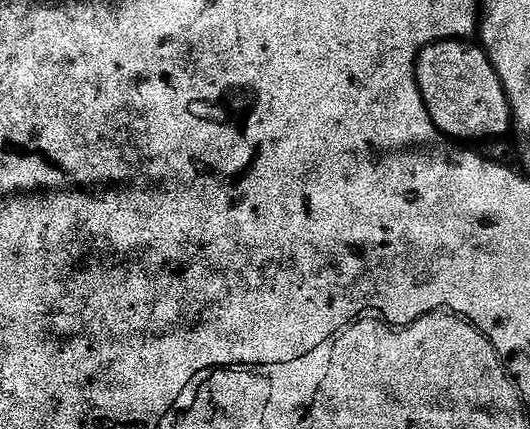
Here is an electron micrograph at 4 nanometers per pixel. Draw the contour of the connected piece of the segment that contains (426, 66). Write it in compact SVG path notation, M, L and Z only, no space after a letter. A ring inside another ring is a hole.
M441 40L430 44L418 56L416 78L432 122L451 141L498 140L511 135L510 99L485 48L477 43Z

